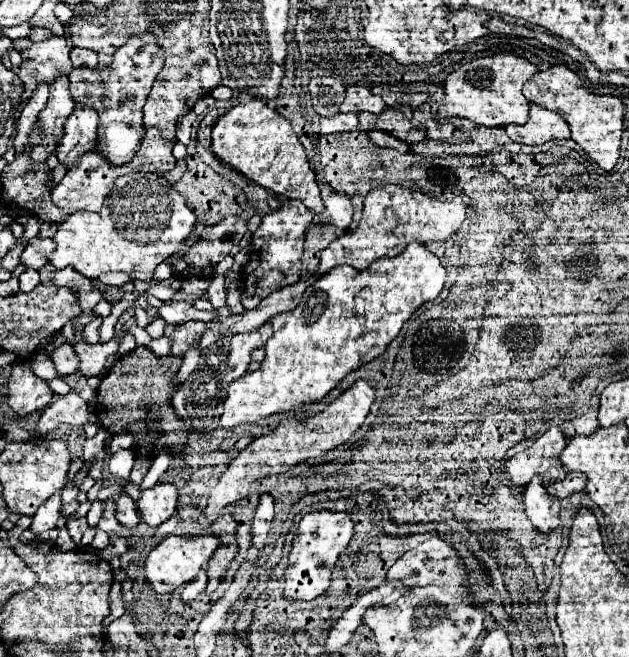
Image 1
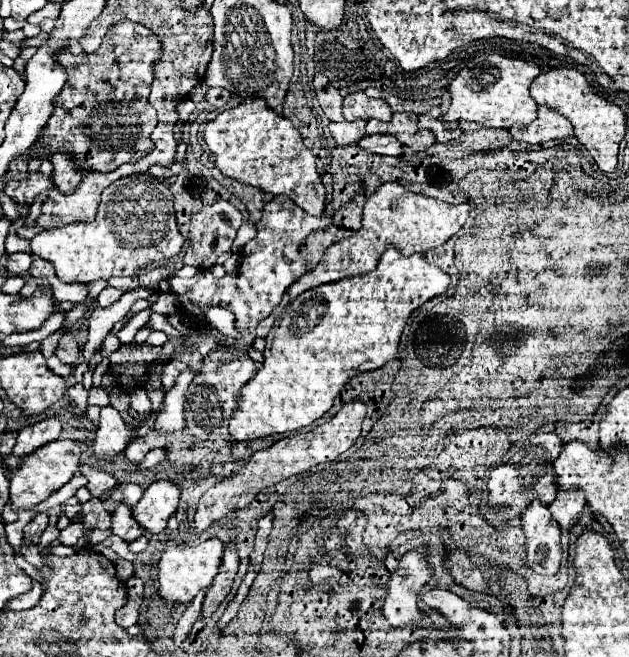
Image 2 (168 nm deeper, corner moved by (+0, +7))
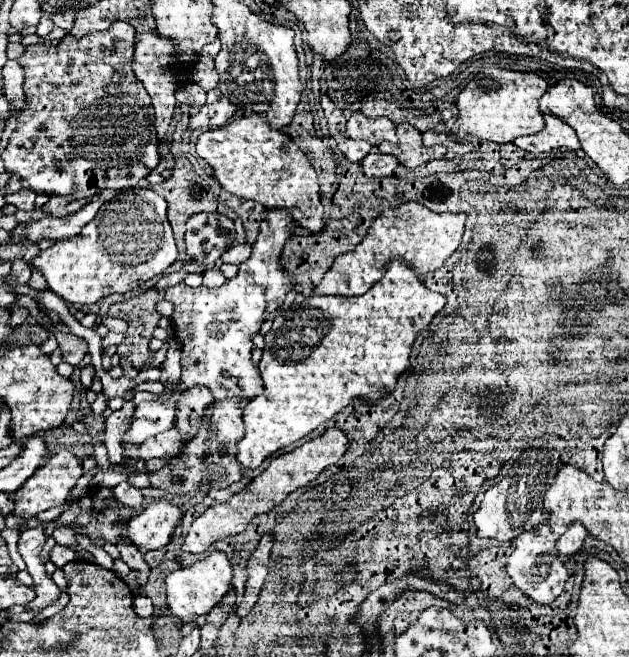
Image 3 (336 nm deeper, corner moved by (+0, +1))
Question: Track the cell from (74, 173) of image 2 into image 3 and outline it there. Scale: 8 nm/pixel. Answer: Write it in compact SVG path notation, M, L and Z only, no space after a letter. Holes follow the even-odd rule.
M51 195L51 197L49 197L49 203L43 205L43 211L47 211L47 213L53 215L53 217L65 217L65 215L77 213L85 203L87 203L85 199L81 199L81 201L71 201L69 197Z

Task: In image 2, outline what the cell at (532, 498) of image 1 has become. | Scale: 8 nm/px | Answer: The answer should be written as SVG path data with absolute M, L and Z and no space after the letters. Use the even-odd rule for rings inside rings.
M531 501L523 513L521 527L527 537L525 563L543 575L557 573L561 563L561 527L549 509L541 501Z

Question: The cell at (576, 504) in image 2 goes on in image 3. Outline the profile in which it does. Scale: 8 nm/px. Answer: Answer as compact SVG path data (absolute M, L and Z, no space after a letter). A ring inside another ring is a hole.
M573 523L557 541L557 553L561 557L561 563L567 563L573 555L577 555L583 547L583 541L587 537L587 531L583 529L583 525Z

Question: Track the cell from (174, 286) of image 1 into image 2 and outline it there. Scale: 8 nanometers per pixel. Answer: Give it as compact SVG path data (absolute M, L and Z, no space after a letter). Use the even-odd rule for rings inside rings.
M137 287L137 289L131 289L127 293L121 295L121 299L117 303L113 303L111 307L97 307L93 309L91 313L91 319L89 319L89 339L83 347L83 355L85 359L89 361L91 355L95 353L95 349L101 347L105 335L113 329L115 323L123 321L123 317L129 313L131 305L137 301L137 299L149 299L153 293L157 293L155 289L147 289L147 287Z

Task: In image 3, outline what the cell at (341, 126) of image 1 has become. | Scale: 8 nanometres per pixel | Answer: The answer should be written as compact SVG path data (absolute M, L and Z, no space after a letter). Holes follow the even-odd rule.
M345 139L343 143L339 143L339 151L353 163L361 163L365 155L369 155L371 147L365 141L353 141L353 139Z

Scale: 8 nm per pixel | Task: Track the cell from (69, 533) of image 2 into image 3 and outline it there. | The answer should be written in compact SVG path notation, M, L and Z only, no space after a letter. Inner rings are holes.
M55 545L51 549L51 561L61 569L63 565L71 563L77 559L77 553L71 549L71 547L63 547L63 545Z

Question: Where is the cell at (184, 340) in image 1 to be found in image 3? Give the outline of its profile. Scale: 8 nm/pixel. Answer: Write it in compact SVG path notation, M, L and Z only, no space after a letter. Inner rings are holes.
M193 387L179 395L179 409L177 409L177 427L181 429L183 445L187 445L195 435L204 416L204 409L213 401L211 391L207 387Z

